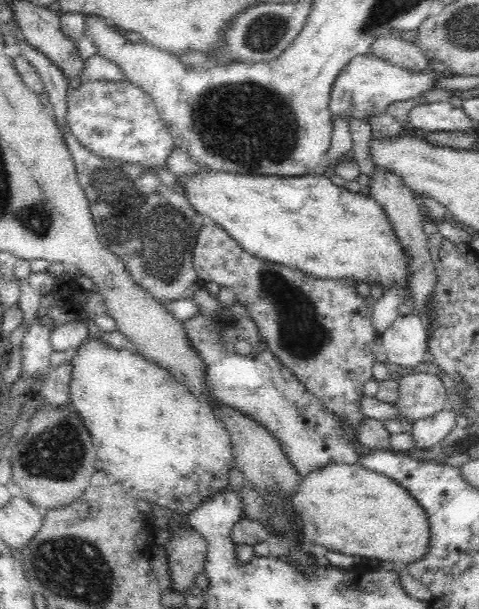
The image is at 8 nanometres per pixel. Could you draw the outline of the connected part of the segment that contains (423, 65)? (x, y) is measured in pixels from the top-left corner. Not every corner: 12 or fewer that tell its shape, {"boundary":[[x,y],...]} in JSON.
{"boundary":[[377,38],[371,54],[403,70],[433,72],[411,41]]}

